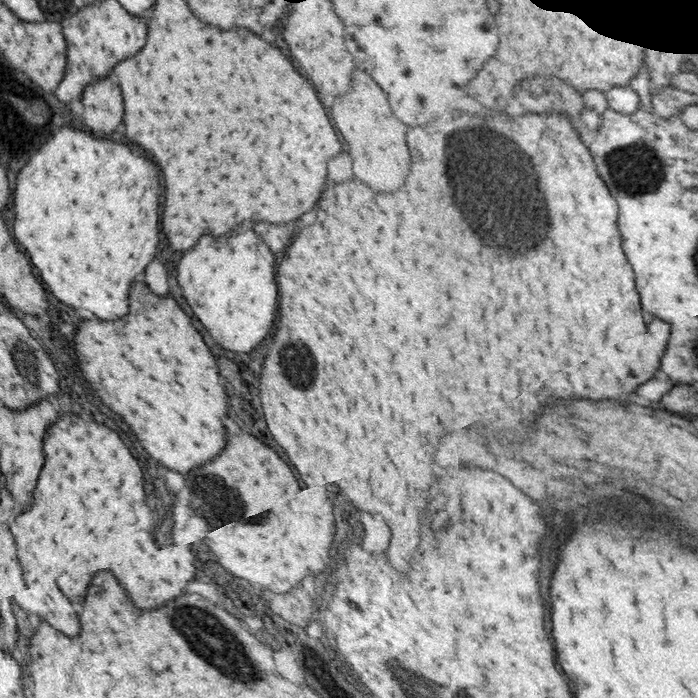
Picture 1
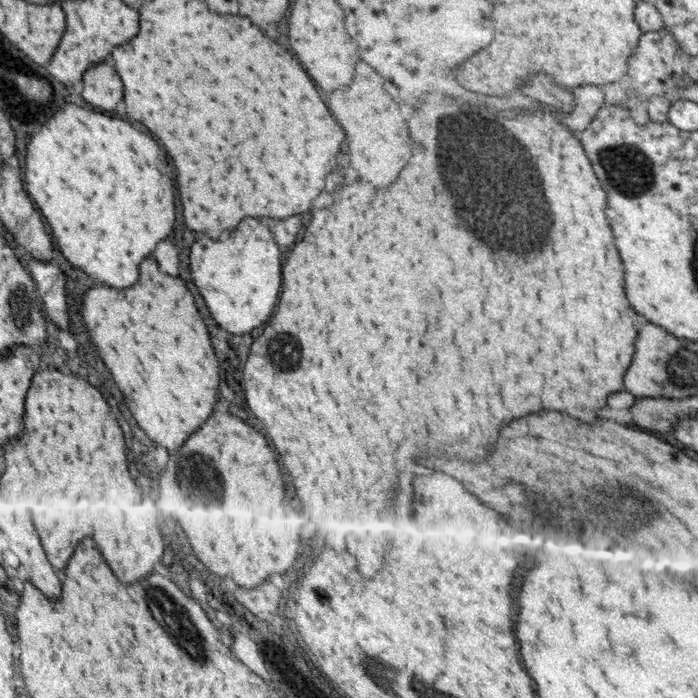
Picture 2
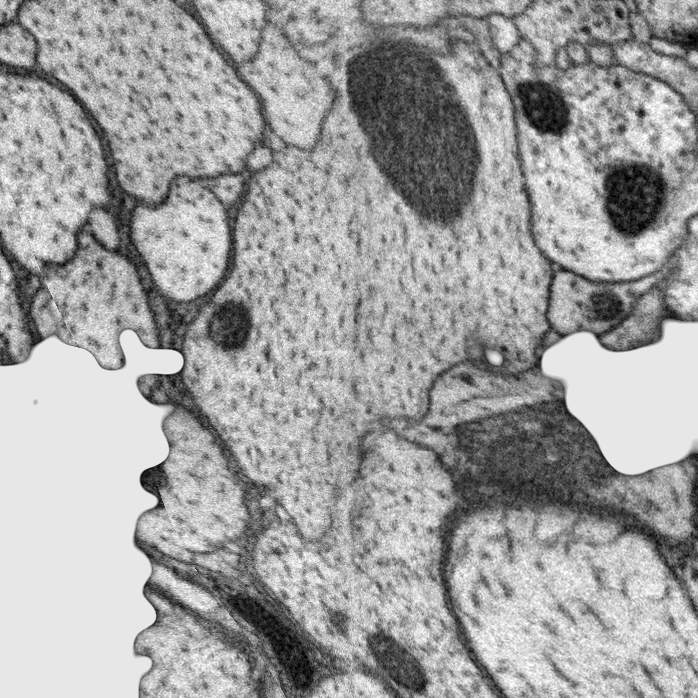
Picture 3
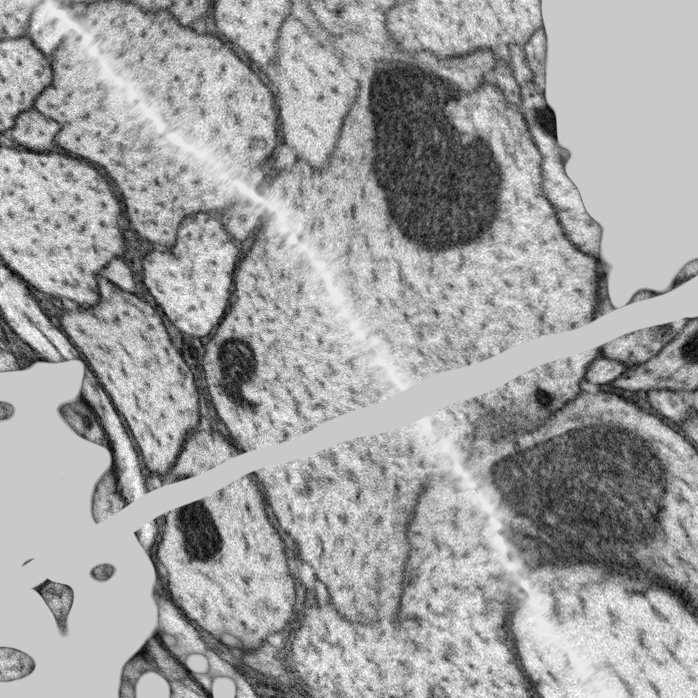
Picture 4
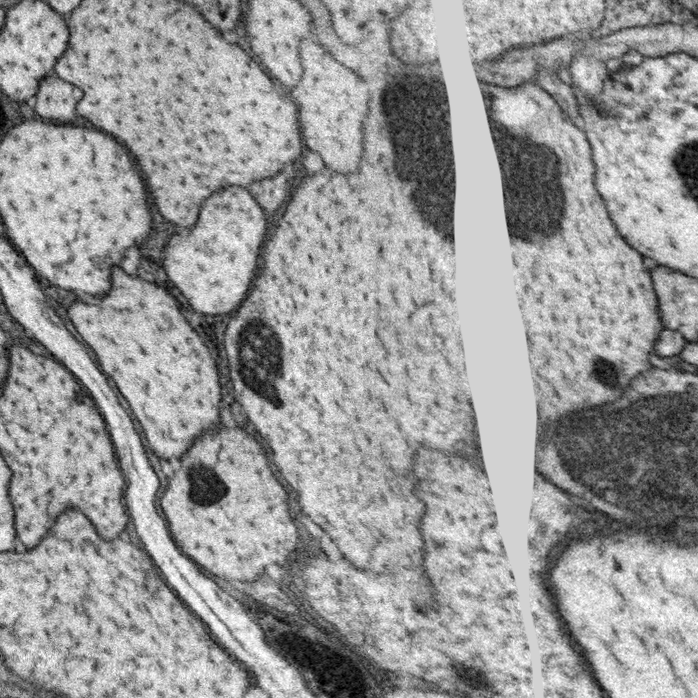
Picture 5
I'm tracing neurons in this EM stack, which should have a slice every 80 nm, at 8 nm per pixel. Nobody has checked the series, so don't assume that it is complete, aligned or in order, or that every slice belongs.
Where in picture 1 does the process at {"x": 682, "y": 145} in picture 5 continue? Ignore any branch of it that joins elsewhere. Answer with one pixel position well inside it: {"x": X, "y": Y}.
{"x": 693, "y": 273}

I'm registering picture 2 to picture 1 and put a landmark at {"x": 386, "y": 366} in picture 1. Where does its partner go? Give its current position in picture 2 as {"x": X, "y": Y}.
{"x": 369, "y": 349}

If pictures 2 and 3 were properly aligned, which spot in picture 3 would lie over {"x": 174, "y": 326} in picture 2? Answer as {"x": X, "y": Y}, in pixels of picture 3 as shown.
{"x": 107, "y": 296}

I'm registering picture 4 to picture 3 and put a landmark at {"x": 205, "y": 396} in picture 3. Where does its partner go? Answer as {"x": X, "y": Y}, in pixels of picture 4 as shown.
{"x": 227, "y": 409}

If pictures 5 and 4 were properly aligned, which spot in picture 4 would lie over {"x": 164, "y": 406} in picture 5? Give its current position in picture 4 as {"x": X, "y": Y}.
{"x": 161, "y": 426}

